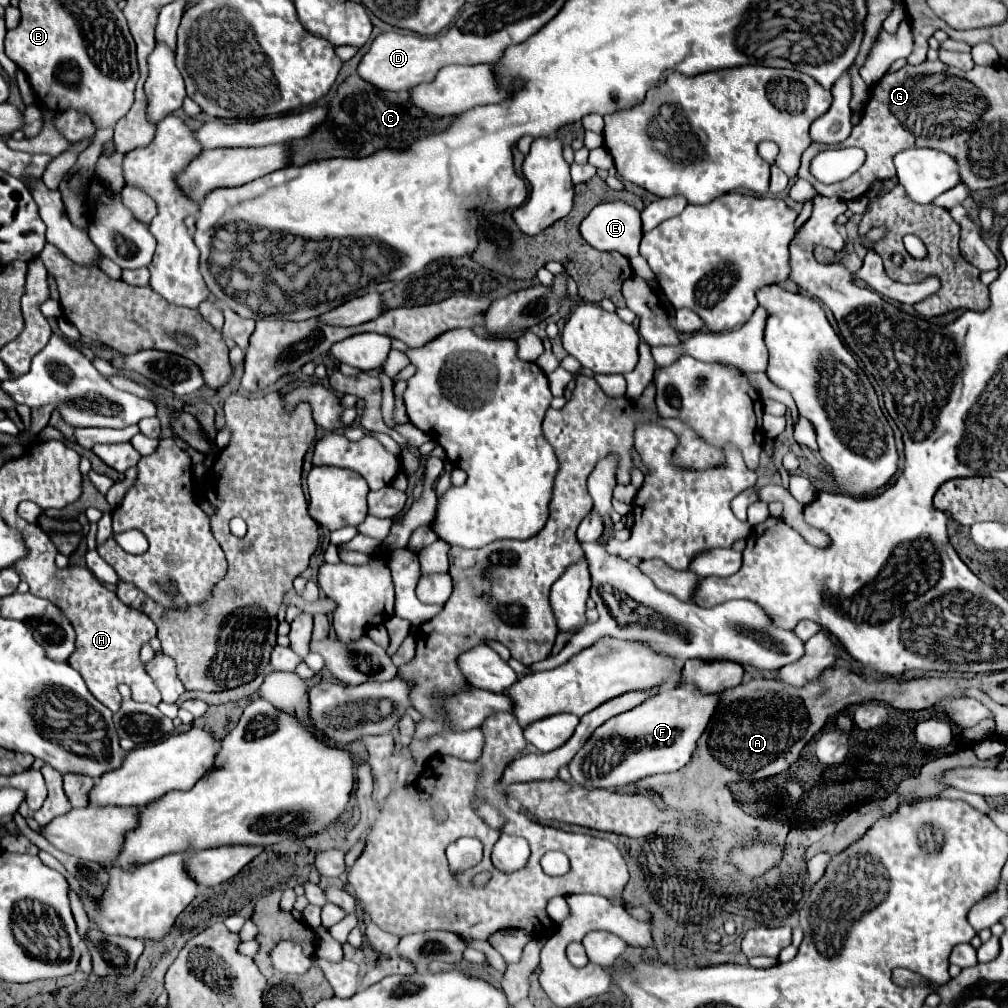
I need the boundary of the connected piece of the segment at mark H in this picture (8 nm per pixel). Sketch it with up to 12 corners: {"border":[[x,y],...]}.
{"border":[[28,555],[16,571],[74,627],[68,663],[114,713],[162,695],[140,661],[152,619],[86,567]]}

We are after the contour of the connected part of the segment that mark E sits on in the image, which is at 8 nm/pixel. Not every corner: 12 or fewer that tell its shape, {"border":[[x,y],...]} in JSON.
{"border":[[600,203],[580,225],[598,251],[632,259],[642,239],[640,211]]}

